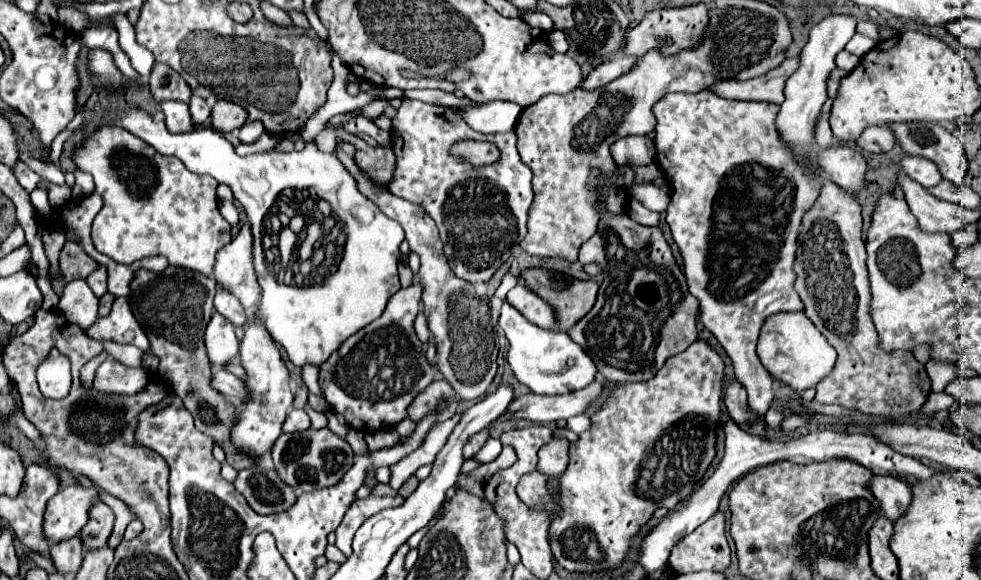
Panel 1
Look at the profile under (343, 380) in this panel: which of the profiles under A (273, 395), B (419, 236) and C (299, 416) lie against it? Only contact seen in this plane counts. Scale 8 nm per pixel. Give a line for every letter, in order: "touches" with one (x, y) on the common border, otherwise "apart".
A: apart
B: touches (422, 290)
C: apart

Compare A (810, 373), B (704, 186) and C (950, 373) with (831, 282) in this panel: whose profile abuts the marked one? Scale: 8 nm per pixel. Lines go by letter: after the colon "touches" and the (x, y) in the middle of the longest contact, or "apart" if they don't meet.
A: touches (827, 343)
B: touches (797, 248)
C: touches (927, 377)

